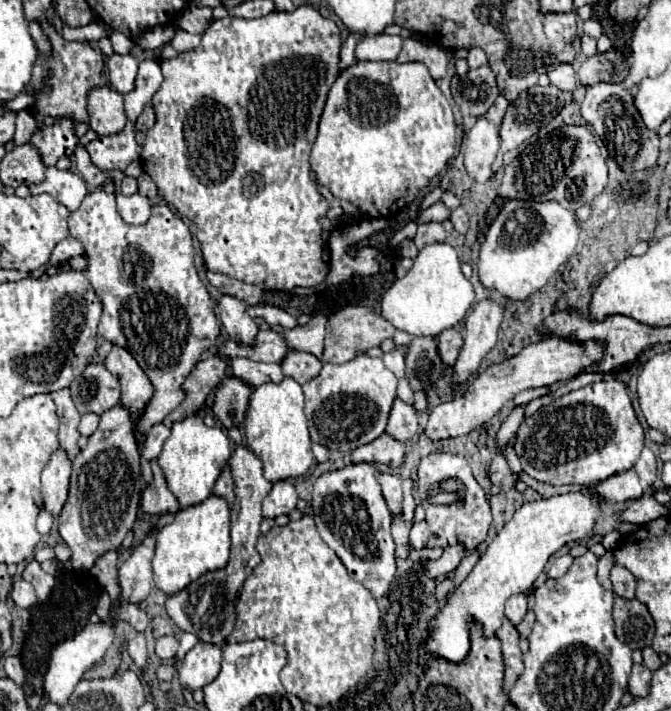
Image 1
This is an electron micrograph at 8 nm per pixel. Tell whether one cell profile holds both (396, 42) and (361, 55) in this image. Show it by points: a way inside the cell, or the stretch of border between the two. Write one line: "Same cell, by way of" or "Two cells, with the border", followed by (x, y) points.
Same cell, by way of (378, 49)

